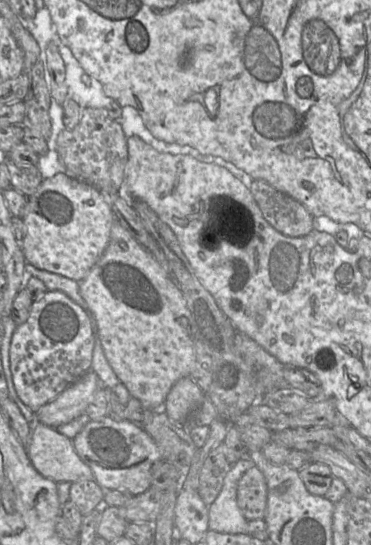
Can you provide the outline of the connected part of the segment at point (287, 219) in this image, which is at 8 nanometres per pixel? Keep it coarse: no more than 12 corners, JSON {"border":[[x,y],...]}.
{"border":[[262,180],[249,189],[279,233],[303,237],[314,217],[297,200]]}

